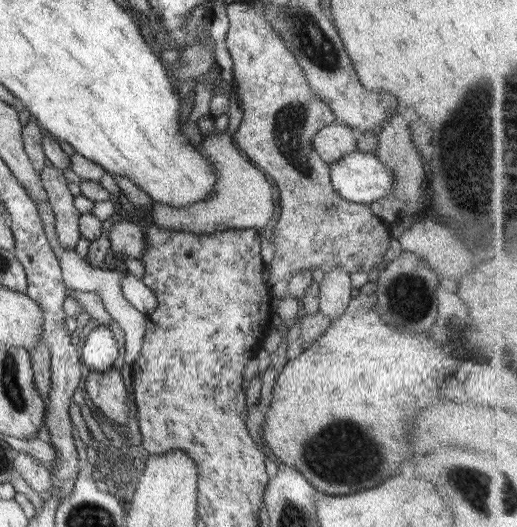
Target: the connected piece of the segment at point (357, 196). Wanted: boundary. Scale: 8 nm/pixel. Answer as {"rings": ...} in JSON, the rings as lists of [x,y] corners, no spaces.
{"rings":[[[358,150],[329,165],[332,189],[347,202],[367,205],[392,189],[390,170],[373,153]]]}

